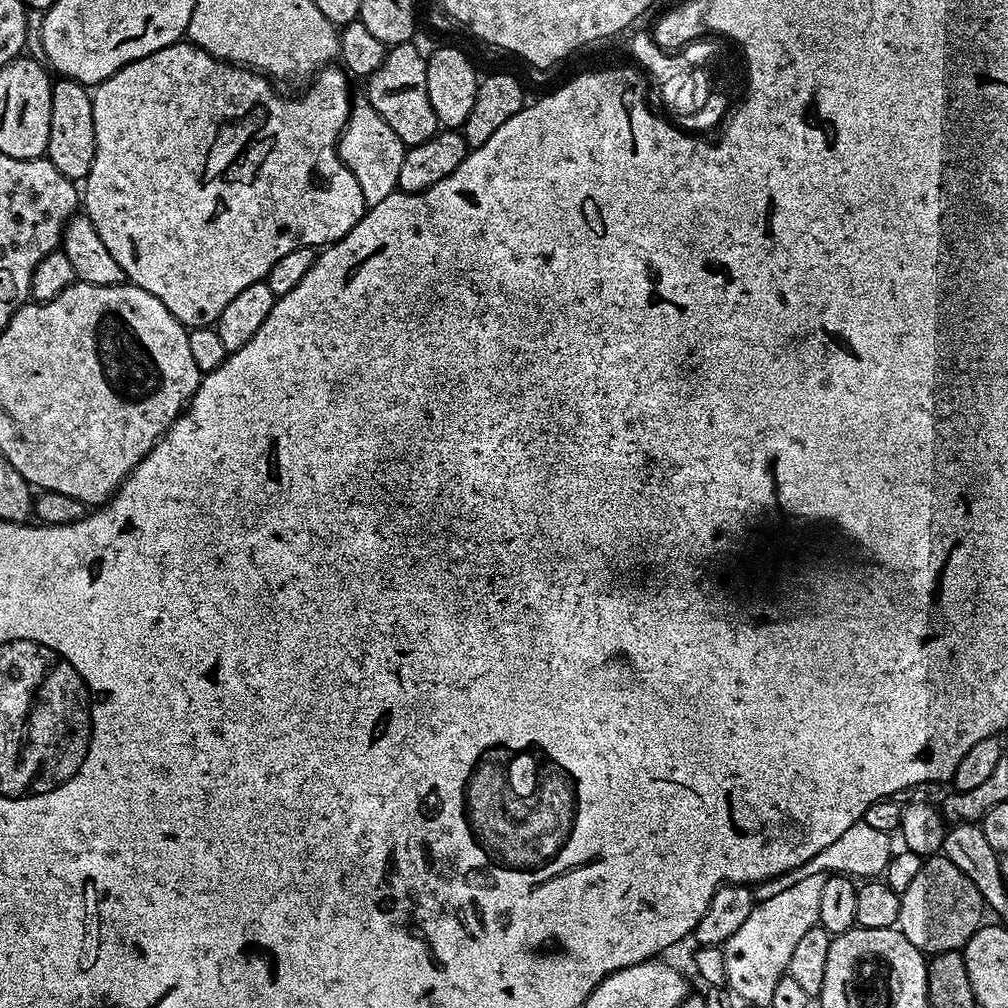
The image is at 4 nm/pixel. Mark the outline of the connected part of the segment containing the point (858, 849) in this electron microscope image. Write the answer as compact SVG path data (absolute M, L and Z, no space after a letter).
M861 822L850 826L850 830L846 830L846 834L842 834L836 841L830 842L830 846L826 846L826 850L814 854L814 858L810 858L810 862L802 862L802 866L798 866L794 870L786 870L774 878L761 880L752 888L752 897L758 902L766 898L775 898L782 890L787 890L790 886L802 882L802 878L810 878L810 874L819 872L853 878L879 877L887 869L888 862L894 855L894 847L892 848L892 844L888 840L891 839L886 838L886 833L882 830L874 830L874 826L869 824Z

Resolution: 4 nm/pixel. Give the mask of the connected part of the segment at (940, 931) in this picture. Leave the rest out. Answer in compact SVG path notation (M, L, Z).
M943 854L927 857L906 890L900 893L899 930L918 951L925 954L958 952L985 923L986 905L978 886Z

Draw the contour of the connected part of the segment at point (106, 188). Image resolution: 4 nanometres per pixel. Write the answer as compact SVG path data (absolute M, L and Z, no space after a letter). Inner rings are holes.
M177 42L146 58L130 62L110 78L95 85L92 92L96 149L94 166L90 166L88 179L82 184L83 211L90 222L94 222L94 230L98 230L98 238L102 238L114 262L122 266L127 283L137 284L146 290L146 294L154 294L154 298L158 298L158 302L162 302L162 306L166 306L176 321L187 329L213 327L222 310L226 310L226 305L236 295L242 294L246 286L261 283L278 258L290 254L290 250L320 250L333 244L350 234L366 211L360 180L354 178L354 174L344 165L338 147L354 103L354 96L348 93L349 73L340 66L325 66L311 77L312 85L301 96L283 96L272 89L274 84L269 77L247 66L219 58L219 55L197 48L191 42Z

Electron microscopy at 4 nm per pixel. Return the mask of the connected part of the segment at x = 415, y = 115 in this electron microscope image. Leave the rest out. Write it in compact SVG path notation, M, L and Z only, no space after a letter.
M415 43L393 44L387 49L382 66L373 76L367 77L368 92L366 98L382 114L394 134L398 134L400 142L405 146L426 142L438 131L438 121L434 114L434 106L430 106L430 94L426 94L425 53L415 48Z

